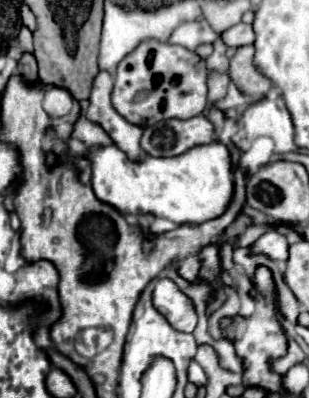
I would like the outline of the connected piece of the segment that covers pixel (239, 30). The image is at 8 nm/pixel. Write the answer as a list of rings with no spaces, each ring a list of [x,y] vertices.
[[[236,23],[236,25],[232,25],[230,29],[222,31],[220,37],[222,37],[222,41],[224,41],[228,47],[242,47],[242,45],[252,45],[254,39],[256,39],[256,33],[254,33],[252,25]]]

